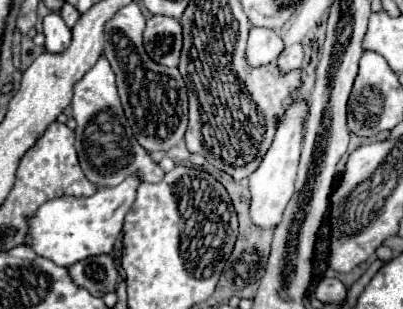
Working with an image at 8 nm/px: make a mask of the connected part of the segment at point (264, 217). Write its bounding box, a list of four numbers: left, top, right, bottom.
[249,102,307,230]

